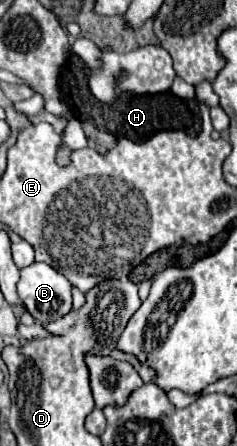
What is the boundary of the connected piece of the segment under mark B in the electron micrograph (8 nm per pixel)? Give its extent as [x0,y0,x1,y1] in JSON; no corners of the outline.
[19,262,71,324]

